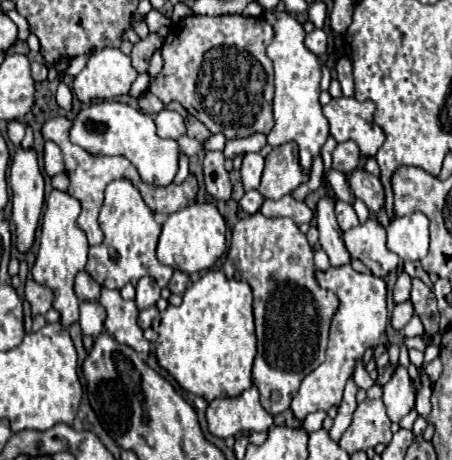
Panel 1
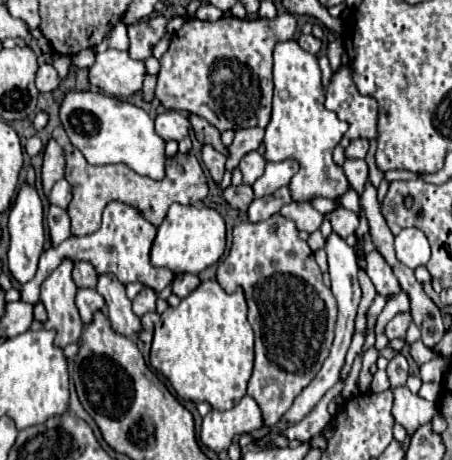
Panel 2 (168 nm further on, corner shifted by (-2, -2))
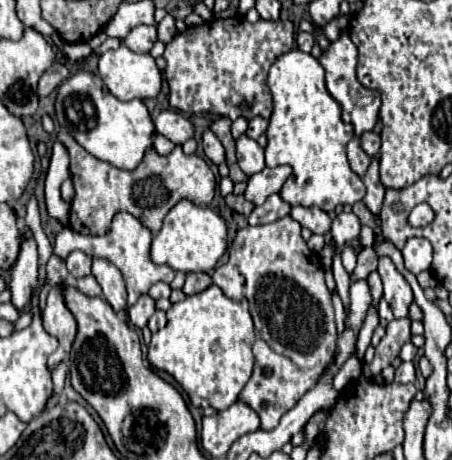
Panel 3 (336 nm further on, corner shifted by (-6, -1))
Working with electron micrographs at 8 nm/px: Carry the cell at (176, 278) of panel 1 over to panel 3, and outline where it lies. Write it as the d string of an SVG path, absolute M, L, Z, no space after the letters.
M190 272L188 276L186 276L186 284L184 284L184 294L198 294L198 292L202 292L202 290L206 290L208 286L212 284L212 278L210 278L210 274L204 274L204 272Z

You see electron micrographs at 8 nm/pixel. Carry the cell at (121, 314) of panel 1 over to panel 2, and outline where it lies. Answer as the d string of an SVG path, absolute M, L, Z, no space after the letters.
M100 275L96 291L108 305L108 317L114 331L136 339L136 335L142 331L142 325L140 317L132 311L132 301L126 297L126 287L114 275Z

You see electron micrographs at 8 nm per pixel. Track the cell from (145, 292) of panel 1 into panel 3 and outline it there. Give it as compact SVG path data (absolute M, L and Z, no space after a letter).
M142 296L134 306L128 308L128 316L130 316L130 322L136 326L136 328L144 328L148 324L148 318L154 314L154 300L150 296Z

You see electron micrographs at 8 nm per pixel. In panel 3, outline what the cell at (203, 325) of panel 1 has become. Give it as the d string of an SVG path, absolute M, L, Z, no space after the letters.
M212 284L204 292L172 304L166 316L168 324L152 334L148 362L174 376L196 408L212 406L216 410L226 410L238 400L254 368L254 324L248 302L234 302Z

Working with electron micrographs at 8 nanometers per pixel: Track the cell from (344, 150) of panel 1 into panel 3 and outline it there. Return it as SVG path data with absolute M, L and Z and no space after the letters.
M366 132L366 134L362 134L360 138L362 138L362 148L364 148L364 152L366 152L368 156L376 156L378 150L380 150L380 146L382 146L380 136L378 136L376 132Z

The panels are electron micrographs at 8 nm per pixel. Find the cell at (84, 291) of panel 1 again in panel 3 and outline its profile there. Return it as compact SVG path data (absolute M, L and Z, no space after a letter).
M72 252L68 258L66 258L66 266L68 266L68 274L70 278L82 278L82 276L88 276L90 274L90 268L92 268L92 258L88 258L86 254L82 252Z

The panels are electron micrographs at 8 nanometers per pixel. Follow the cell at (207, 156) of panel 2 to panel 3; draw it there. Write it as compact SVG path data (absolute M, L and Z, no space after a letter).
M206 130L202 134L202 146L204 146L204 154L214 162L214 164L222 164L224 162L224 146L222 142L210 132Z

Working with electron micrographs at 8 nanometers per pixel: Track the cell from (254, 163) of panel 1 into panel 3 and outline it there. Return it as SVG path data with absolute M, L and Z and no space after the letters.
M242 134L236 140L236 158L238 158L240 168L248 176L260 172L266 166L264 164L264 148L256 140L252 140L250 136L246 136L246 134Z

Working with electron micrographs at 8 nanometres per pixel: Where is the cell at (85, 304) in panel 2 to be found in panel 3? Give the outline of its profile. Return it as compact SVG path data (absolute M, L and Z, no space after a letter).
M86 276L86 278L78 278L76 280L76 288L88 296L102 296L102 288L98 286L94 276Z

